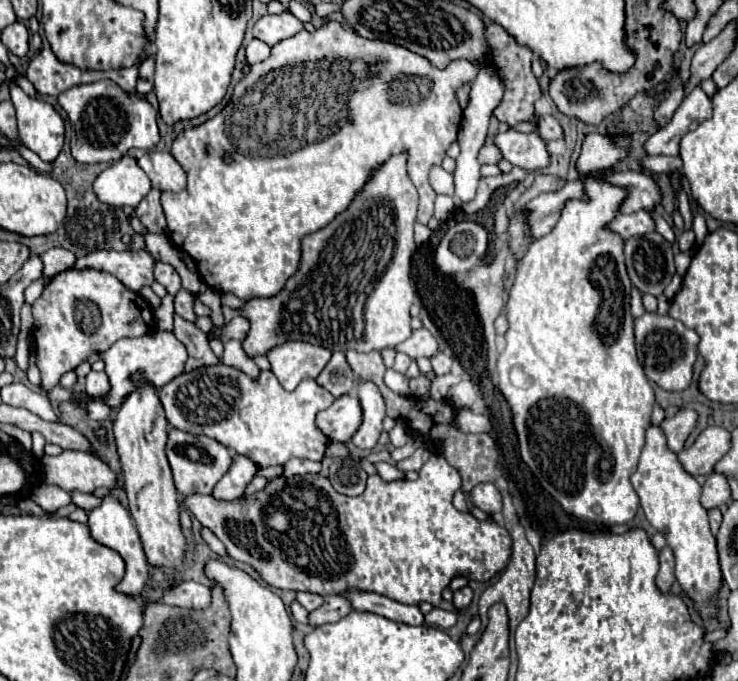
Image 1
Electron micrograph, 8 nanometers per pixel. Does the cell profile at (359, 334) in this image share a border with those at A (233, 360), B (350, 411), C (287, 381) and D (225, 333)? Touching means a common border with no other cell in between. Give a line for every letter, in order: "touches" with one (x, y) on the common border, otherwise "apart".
A: touches (244, 351)
B: apart
C: touches (302, 341)
D: touches (247, 322)

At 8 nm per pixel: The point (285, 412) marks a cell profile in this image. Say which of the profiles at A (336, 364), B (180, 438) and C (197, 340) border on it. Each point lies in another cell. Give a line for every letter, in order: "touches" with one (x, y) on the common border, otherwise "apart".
A: touches (325, 389)
B: touches (204, 435)
C: touches (201, 367)

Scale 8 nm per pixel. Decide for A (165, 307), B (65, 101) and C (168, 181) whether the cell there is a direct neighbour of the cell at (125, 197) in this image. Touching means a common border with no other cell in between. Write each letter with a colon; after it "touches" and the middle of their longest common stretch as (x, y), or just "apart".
A: apart
B: touches (118, 160)
C: touches (144, 173)

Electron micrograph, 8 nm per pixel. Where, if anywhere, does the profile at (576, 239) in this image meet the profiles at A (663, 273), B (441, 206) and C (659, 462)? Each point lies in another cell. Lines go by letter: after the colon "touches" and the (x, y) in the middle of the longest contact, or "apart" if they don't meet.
A: touches (625, 264)
B: apart
C: touches (636, 467)

